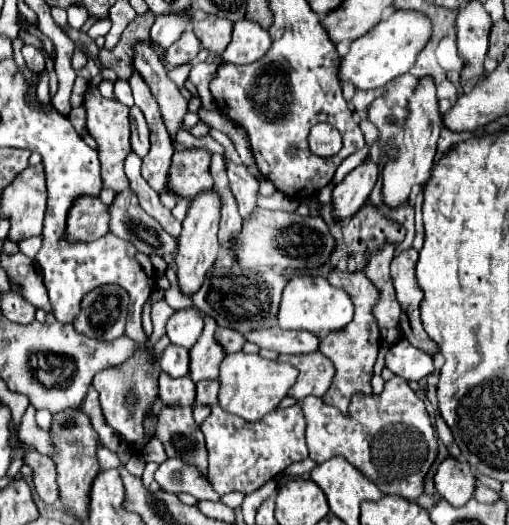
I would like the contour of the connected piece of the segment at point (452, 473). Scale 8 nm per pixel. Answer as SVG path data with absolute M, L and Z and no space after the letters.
M447 457L439 463L433 475L433 483L441 499L449 501L453 507L461 507L475 491L475 473L467 463L455 457Z

